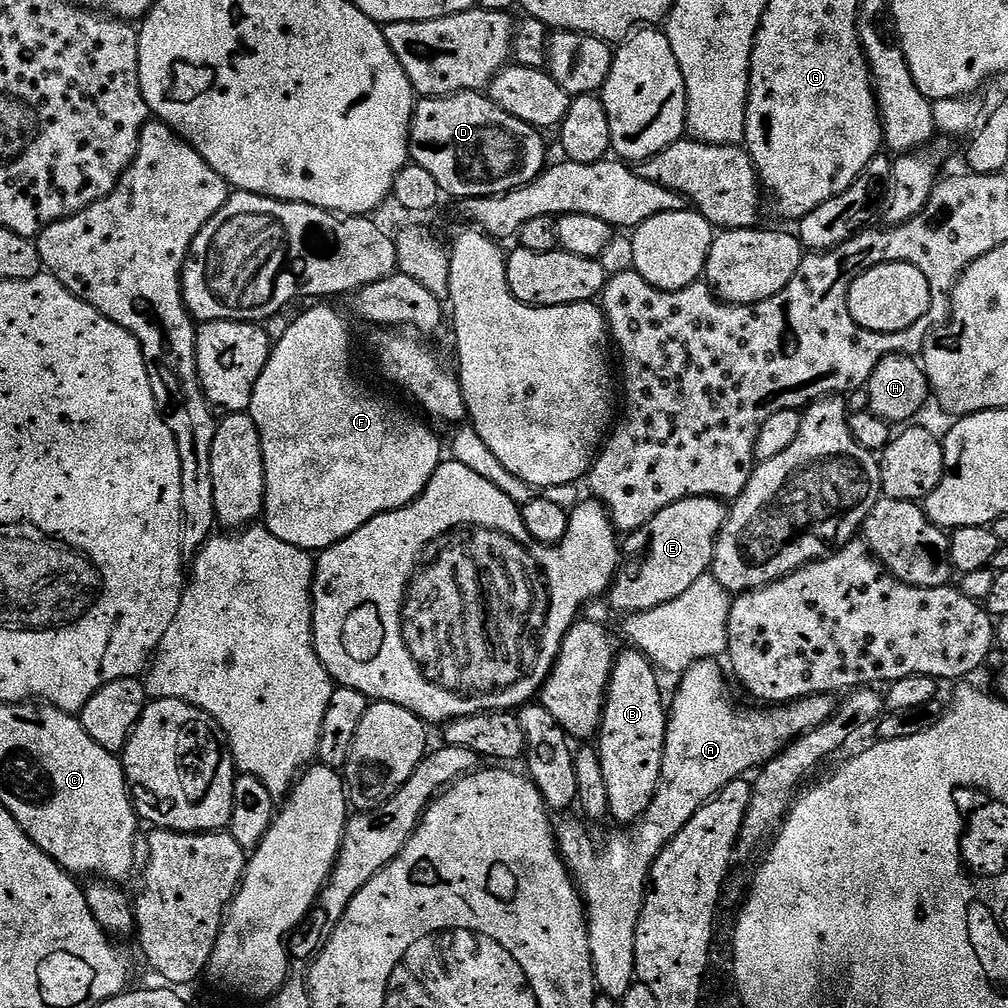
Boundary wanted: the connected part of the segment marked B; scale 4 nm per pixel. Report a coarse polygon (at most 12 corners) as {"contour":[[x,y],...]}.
{"contour":[[621,651],[598,733],[611,819],[650,806],[668,729],[657,669]]}

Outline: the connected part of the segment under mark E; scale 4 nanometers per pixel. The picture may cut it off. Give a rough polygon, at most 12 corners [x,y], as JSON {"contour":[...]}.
{"contour":[[695,496],[646,526],[616,612],[646,612],[710,572],[729,505]]}

